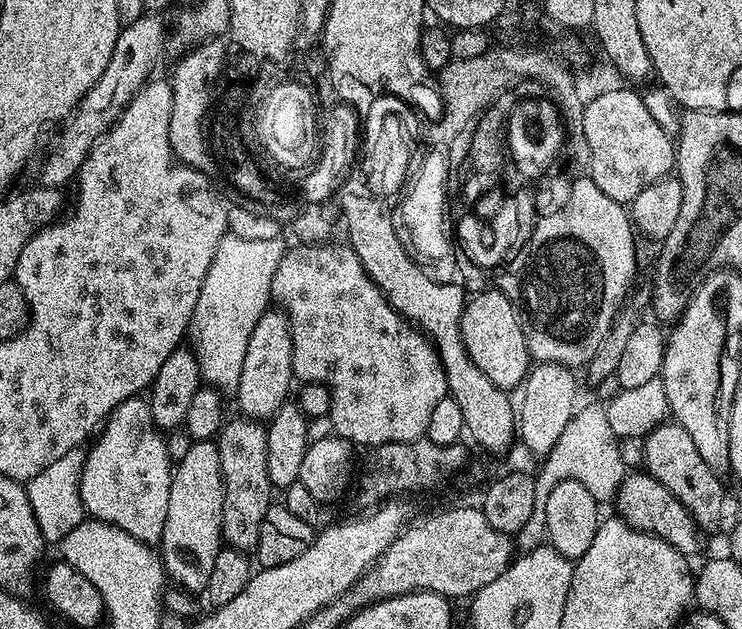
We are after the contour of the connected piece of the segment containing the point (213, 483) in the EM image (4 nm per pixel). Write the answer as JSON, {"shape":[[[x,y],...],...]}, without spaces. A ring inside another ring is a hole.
{"shape":[[[212,440],[189,443],[181,460],[175,461],[170,484],[170,500],[163,516],[165,528],[158,543],[158,553],[164,562],[164,571],[176,584],[192,592],[203,593],[210,582],[210,570],[214,570],[214,558],[218,558],[222,547],[222,510],[224,509],[224,475],[220,469],[220,458]]]}

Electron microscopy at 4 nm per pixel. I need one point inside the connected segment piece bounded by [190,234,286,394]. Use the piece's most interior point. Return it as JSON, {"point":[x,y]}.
{"point":[237,290]}

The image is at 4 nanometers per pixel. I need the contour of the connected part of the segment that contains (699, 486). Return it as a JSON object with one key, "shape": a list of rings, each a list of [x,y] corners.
{"shape":[[[675,422],[660,424],[652,433],[644,436],[644,468],[662,486],[666,486],[686,506],[701,530],[716,528],[720,515],[724,512],[724,488],[720,485],[717,469],[706,466],[706,461],[698,455],[694,441],[682,426]]]}

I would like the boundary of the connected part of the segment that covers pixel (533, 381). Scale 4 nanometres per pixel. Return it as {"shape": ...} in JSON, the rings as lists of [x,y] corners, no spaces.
{"shape":[[[554,362],[533,363],[529,367],[518,395],[518,440],[524,443],[537,458],[551,454],[557,448],[568,428],[568,423],[578,412],[576,406],[576,375],[565,364]]]}

